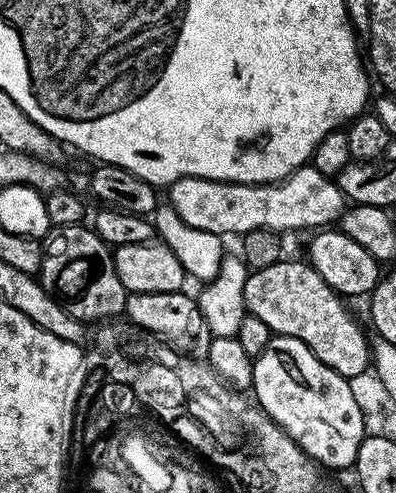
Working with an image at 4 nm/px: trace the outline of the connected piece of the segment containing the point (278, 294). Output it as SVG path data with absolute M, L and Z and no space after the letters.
M281 260L272 264L270 267L260 267L251 269L246 275L244 284L244 304L249 317L258 318L264 324L268 324L271 335L279 338L295 338L300 340L328 368L332 368L340 376L347 380L355 380L362 373L369 371L372 366L370 357L370 338L362 331L360 323L354 319L354 314L345 306L343 295L338 294L316 272L309 264L309 261L287 262Z

